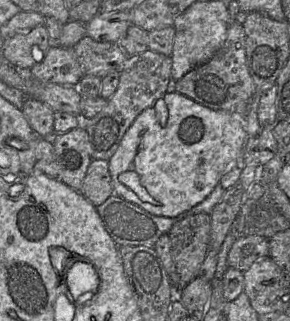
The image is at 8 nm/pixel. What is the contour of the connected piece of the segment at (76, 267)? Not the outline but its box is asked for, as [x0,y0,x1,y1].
[64,260,100,303]

